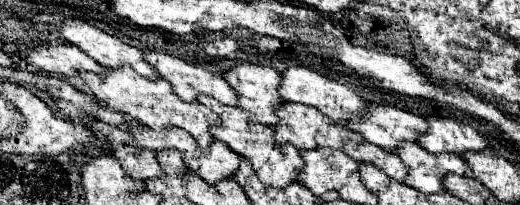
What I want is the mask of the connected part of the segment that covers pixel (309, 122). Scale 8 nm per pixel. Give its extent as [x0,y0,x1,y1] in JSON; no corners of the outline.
[274,102,332,152]

